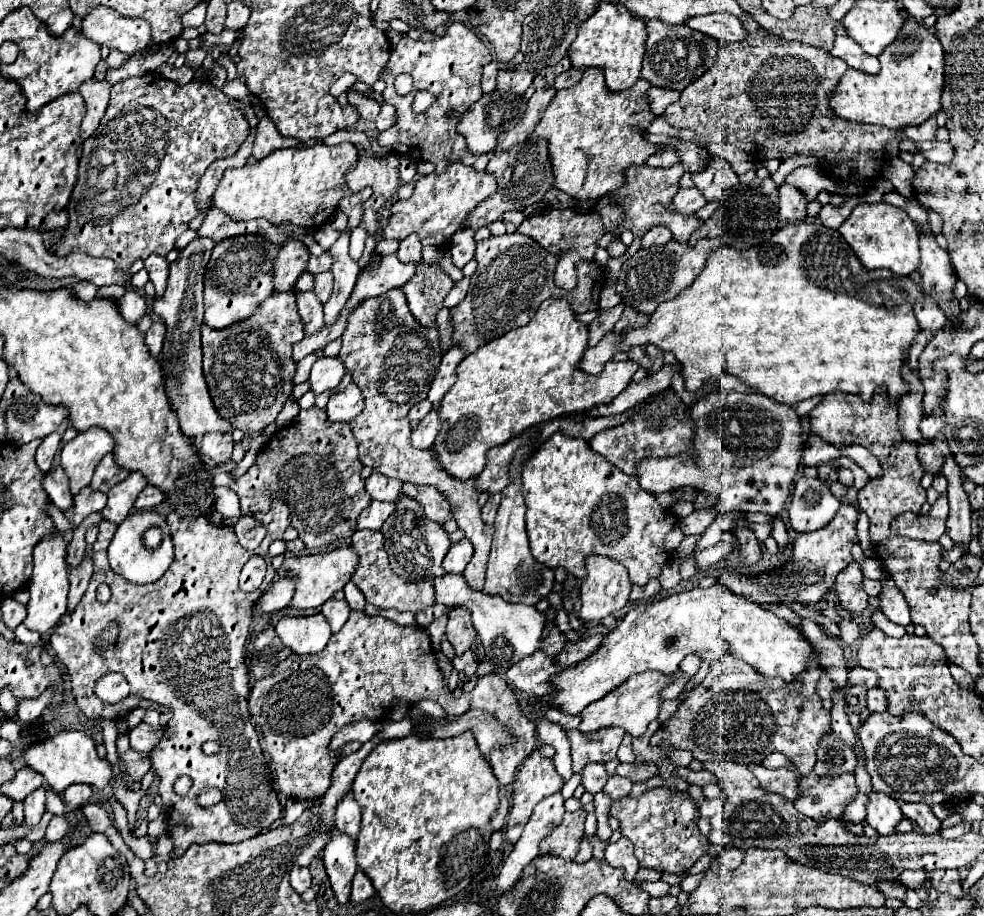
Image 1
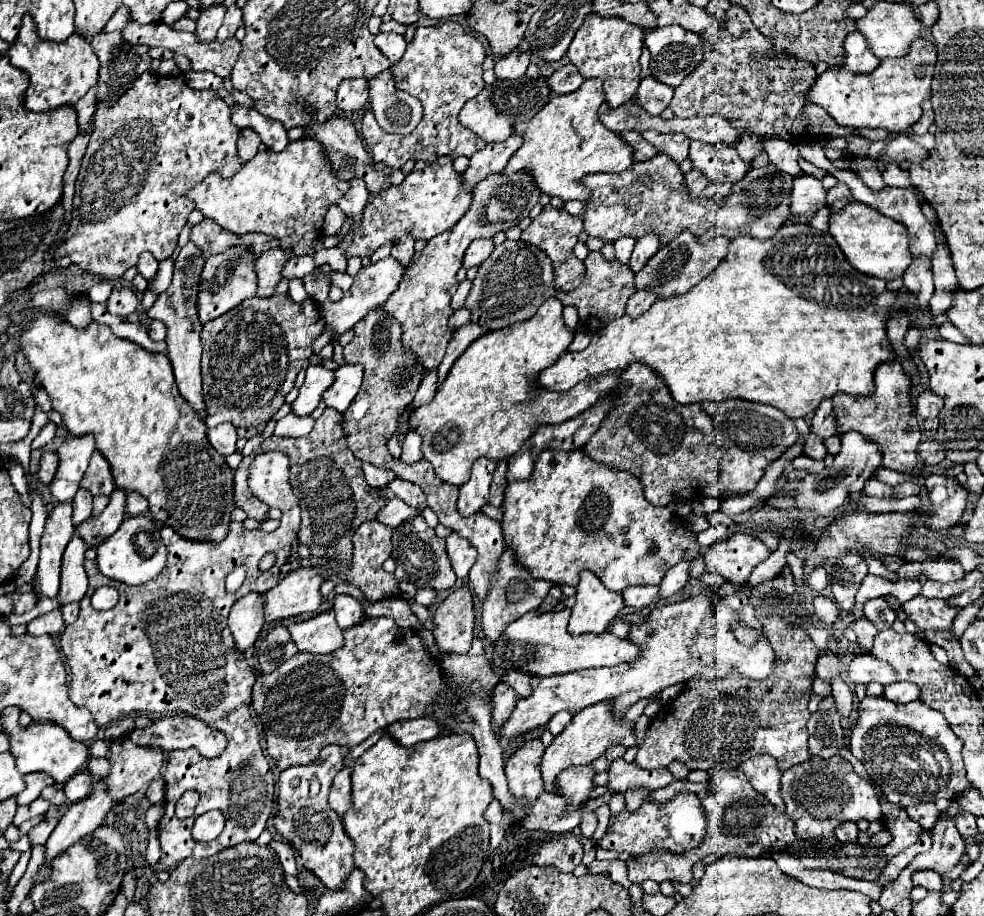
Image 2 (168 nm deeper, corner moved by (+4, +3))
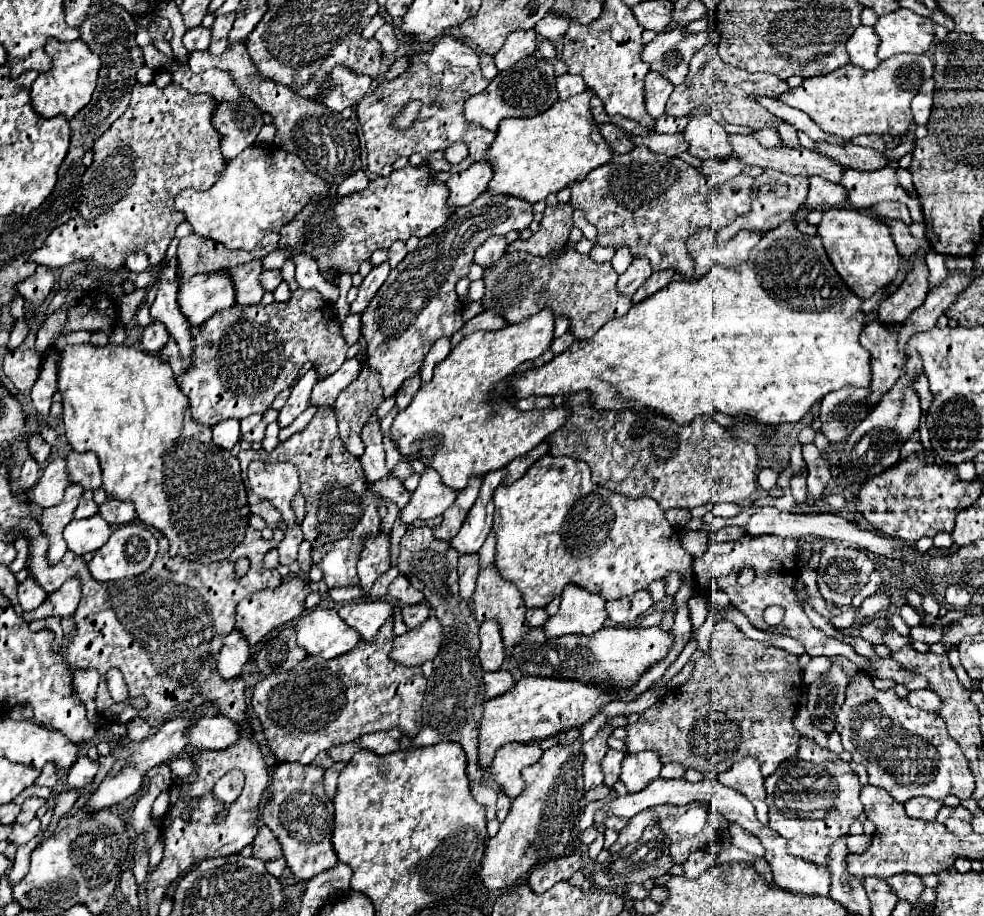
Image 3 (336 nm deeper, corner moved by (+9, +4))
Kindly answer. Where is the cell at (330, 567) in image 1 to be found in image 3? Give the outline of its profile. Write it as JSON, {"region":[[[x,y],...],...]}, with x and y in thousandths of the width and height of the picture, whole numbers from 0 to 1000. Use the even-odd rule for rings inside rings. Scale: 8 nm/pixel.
{"region":[[[298,631],[294,635],[288,635],[284,642],[279,644],[265,644],[255,648],[253,653],[245,655],[241,662],[241,672],[239,672],[239,688],[243,688],[247,692],[247,697],[253,701],[253,705],[259,705],[261,701],[265,701],[277,686],[288,683],[296,677],[300,677],[302,672],[308,670],[308,659],[312,653],[312,638],[304,631]]]}

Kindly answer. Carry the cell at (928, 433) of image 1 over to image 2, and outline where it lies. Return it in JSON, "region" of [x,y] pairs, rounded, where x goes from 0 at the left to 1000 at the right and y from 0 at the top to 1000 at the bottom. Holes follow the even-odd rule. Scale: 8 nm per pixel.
{"region":[[[937,427],[937,429],[933,431],[933,436],[931,436],[929,449],[931,449],[931,453],[933,453],[935,457],[943,460],[943,457],[951,457],[951,455],[955,453],[957,442],[959,442],[957,436],[951,433],[947,427]]]}

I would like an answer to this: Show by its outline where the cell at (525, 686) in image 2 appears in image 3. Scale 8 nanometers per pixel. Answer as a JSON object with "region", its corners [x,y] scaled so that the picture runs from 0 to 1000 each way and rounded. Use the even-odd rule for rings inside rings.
{"region":[[[505,731],[505,734],[493,734],[493,762],[501,762],[501,760],[509,760],[513,758],[521,747],[521,738],[517,734],[511,734],[511,731]]]}

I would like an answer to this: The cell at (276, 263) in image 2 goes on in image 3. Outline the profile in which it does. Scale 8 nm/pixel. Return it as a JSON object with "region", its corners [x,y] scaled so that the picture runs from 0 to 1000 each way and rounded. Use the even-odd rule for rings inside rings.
{"region":[[[257,284],[253,288],[233,295],[233,303],[237,306],[237,312],[239,312],[241,332],[253,334],[253,332],[265,330],[269,317],[263,310],[263,299],[265,299],[265,284]]]}

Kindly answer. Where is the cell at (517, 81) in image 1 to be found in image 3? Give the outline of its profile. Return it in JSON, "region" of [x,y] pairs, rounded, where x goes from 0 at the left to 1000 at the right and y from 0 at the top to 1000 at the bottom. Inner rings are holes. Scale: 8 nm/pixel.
{"region":[[[523,33],[515,39],[511,52],[503,59],[503,70],[505,76],[515,76],[529,63],[538,61],[544,57],[546,48],[546,35],[544,33]]]}

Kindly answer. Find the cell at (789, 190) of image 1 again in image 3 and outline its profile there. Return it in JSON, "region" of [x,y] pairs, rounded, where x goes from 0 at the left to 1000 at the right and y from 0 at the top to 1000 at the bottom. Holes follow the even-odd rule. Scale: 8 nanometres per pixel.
{"region":[[[822,194],[822,214],[820,214],[820,223],[828,229],[834,227],[847,227],[847,225],[855,225],[861,221],[861,207],[855,201],[847,201],[840,199],[836,194]]]}

